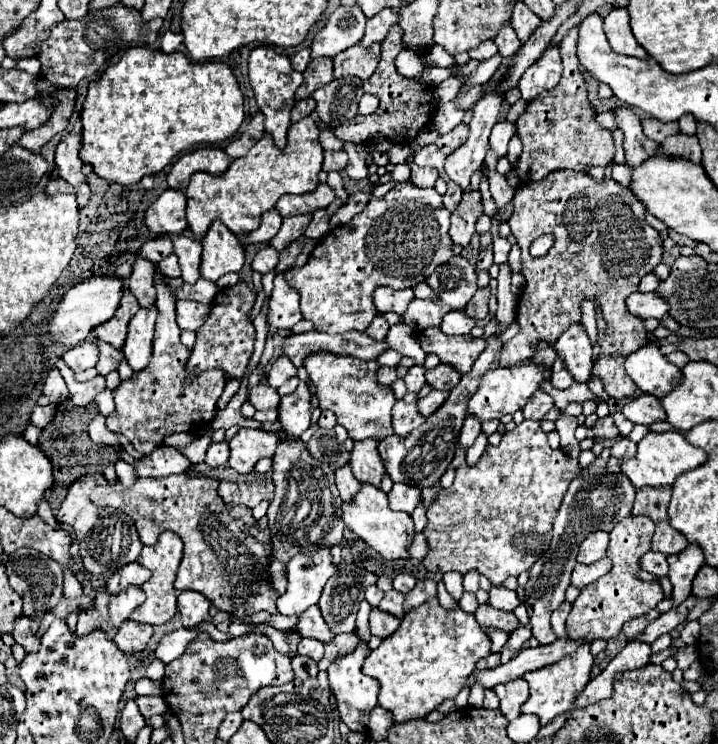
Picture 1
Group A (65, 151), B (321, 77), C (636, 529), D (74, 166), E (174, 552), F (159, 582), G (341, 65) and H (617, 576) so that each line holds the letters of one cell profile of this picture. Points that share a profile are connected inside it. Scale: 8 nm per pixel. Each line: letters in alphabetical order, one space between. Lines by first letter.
A D
B
C H
E F
G

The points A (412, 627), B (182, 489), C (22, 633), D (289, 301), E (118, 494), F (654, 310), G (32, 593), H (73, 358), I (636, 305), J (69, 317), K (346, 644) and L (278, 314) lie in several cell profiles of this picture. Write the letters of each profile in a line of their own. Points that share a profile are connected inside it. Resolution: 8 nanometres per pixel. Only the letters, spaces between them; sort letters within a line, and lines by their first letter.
A
B E
C
D L
F I
G
H
J
K

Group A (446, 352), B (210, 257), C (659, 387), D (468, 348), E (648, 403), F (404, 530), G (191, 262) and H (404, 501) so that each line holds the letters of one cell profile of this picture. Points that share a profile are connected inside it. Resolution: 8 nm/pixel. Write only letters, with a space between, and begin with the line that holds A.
A D
B
C
E
F
G
H

